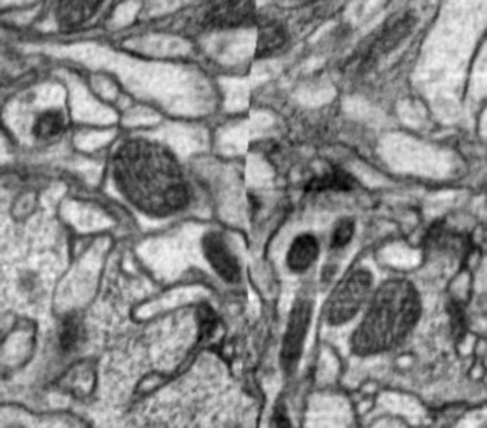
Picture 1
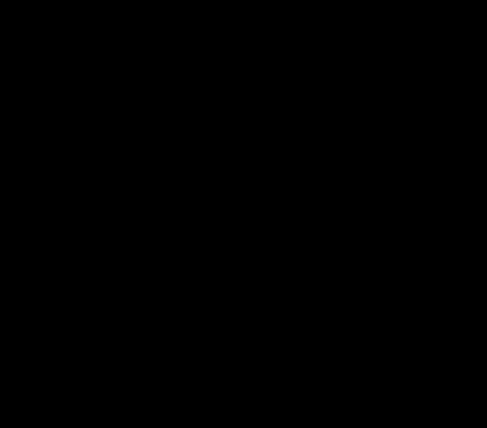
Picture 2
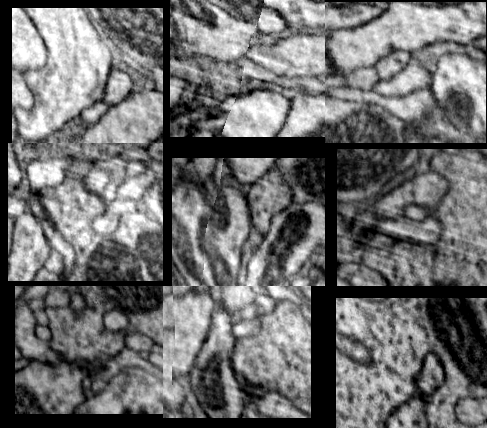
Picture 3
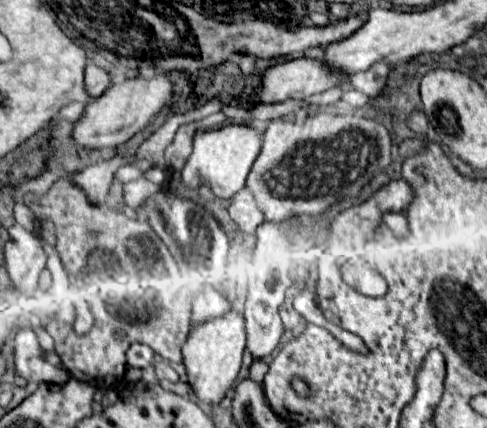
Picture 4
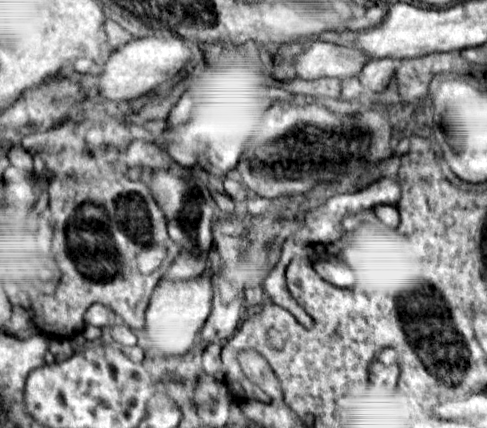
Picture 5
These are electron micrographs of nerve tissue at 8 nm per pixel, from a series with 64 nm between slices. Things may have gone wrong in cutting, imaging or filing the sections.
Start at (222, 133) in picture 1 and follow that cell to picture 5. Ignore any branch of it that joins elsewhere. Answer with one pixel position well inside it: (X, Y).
(215, 137)

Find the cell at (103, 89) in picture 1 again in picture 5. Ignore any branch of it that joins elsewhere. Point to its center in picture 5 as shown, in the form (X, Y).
(377, 74)

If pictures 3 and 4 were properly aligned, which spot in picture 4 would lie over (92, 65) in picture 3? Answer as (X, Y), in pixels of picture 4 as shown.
(63, 61)

